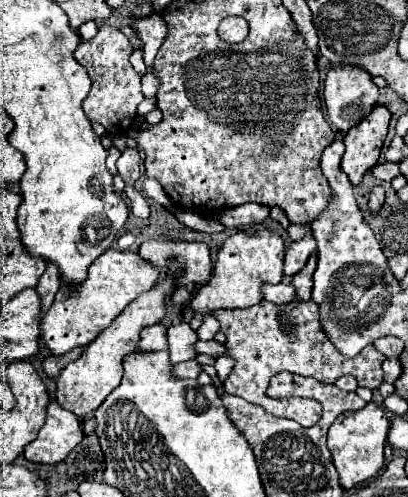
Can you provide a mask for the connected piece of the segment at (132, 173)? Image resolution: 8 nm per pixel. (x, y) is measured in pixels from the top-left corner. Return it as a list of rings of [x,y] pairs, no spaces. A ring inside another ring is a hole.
[[[126,147],[116,163],[118,175],[124,179],[126,185],[134,185],[134,181],[140,177],[140,153],[138,149]]]

